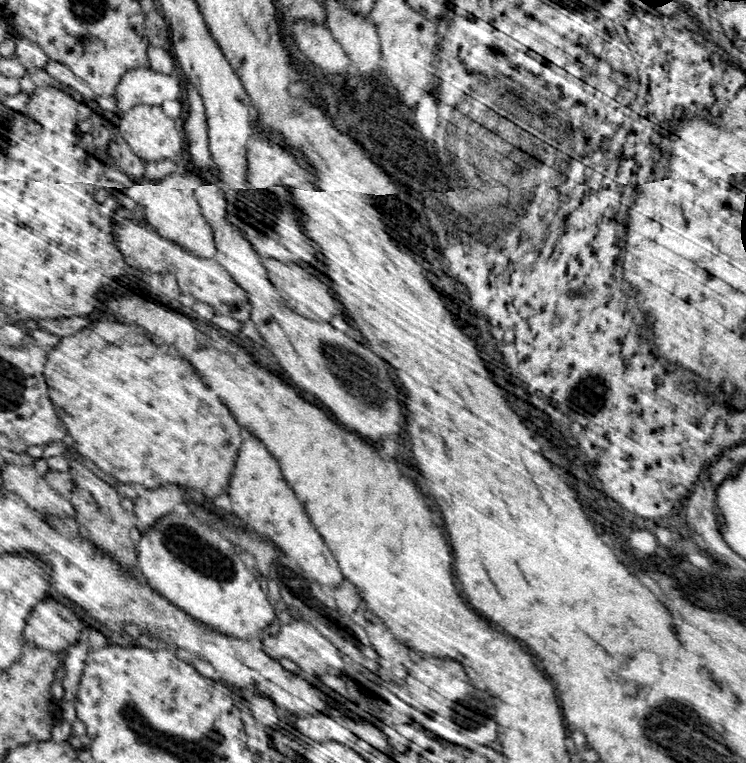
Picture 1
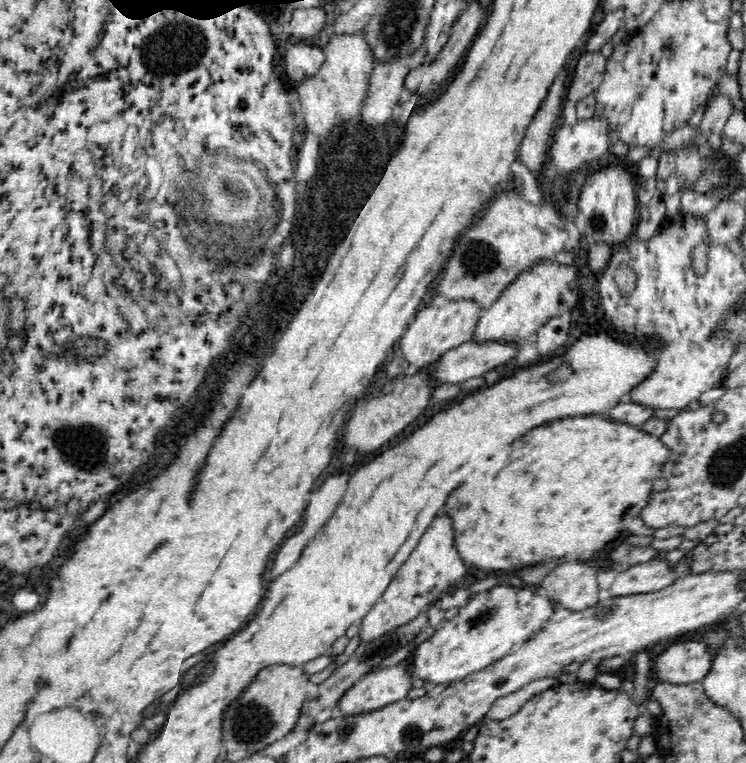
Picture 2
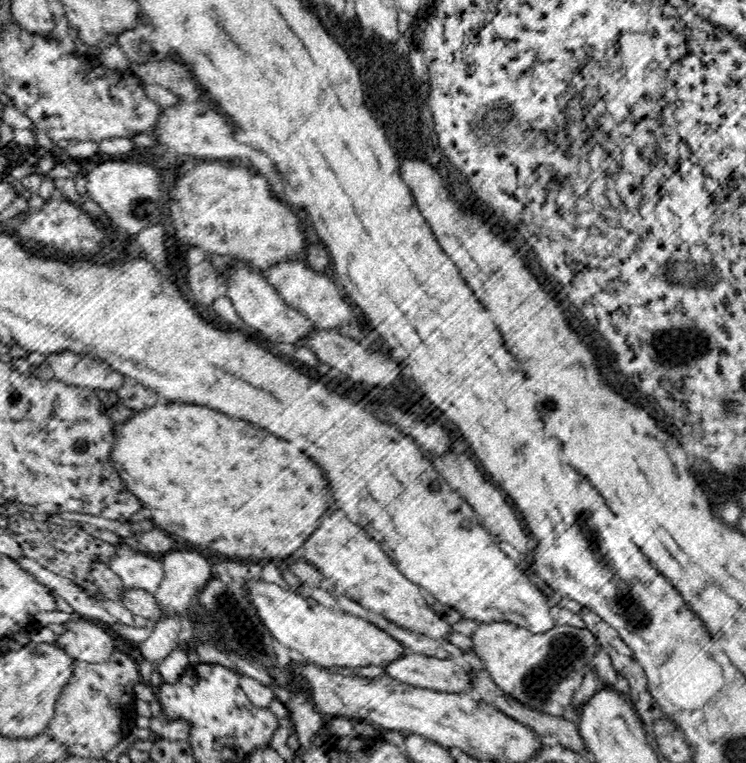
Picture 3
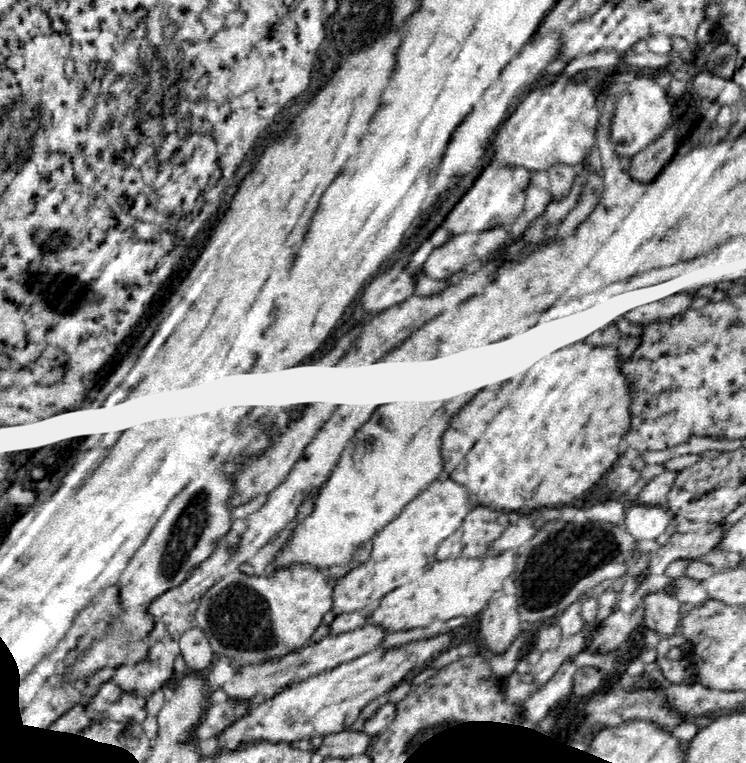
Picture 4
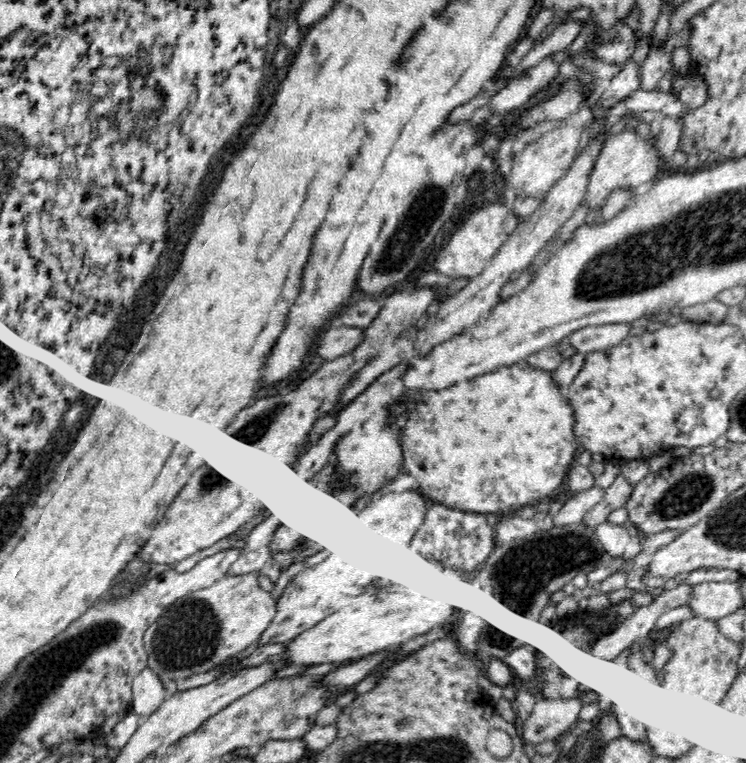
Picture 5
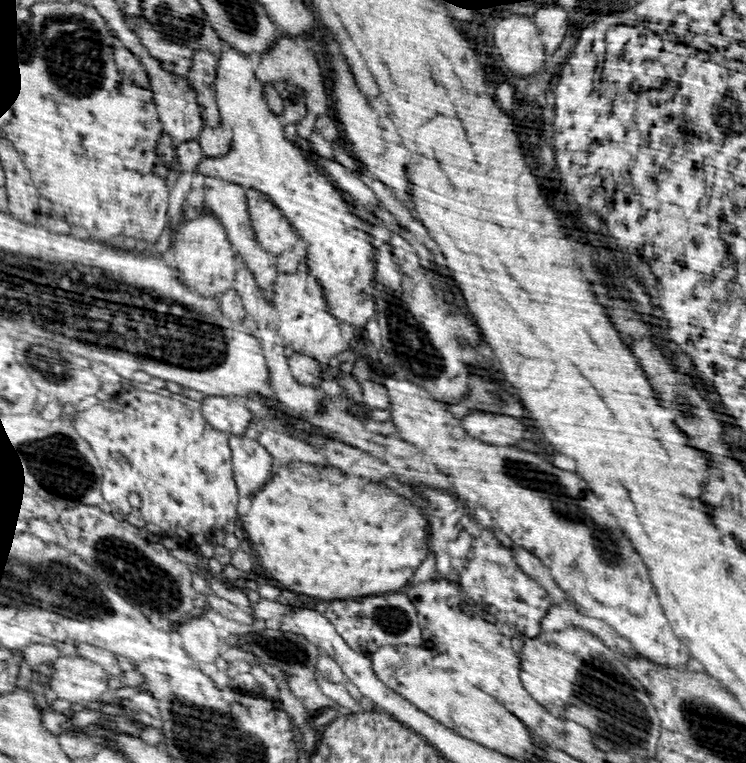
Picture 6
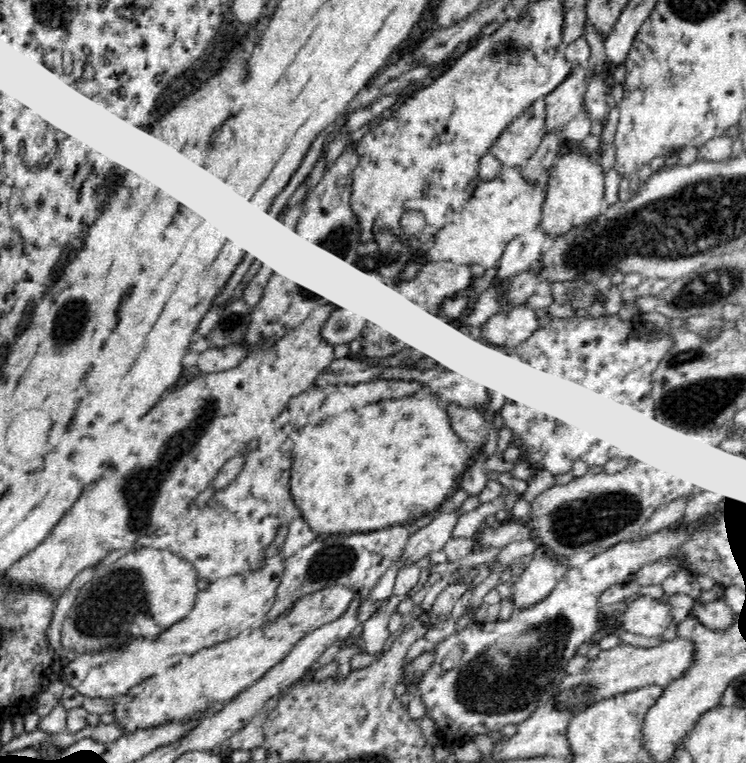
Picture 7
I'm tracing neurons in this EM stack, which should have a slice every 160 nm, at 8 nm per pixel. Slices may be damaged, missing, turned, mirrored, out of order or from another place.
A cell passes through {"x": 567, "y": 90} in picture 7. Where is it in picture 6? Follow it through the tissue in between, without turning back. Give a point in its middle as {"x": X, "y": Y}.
{"x": 226, "y": 200}

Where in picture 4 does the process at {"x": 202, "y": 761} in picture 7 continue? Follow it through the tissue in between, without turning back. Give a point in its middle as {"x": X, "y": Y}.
{"x": 348, "y": 744}

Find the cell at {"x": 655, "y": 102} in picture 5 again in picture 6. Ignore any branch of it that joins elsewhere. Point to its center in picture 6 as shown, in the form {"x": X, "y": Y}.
{"x": 339, "y": 253}

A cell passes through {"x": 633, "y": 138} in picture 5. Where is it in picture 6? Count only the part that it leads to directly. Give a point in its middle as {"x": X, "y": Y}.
{"x": 202, "y": 257}

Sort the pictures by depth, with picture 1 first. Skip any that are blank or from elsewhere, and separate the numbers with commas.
1, 2, 3, 4, 5, 6, 7

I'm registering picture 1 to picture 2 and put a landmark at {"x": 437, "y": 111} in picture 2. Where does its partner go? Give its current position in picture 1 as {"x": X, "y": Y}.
{"x": 323, "y": 66}

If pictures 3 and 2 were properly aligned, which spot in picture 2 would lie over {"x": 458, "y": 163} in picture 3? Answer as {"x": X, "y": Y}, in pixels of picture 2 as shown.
{"x": 262, "y": 234}

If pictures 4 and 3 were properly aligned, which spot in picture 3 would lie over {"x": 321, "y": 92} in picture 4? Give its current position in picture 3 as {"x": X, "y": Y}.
{"x": 446, "y": 157}

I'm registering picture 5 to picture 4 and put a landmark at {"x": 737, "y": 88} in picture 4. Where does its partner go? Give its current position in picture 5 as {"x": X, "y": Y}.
{"x": 724, "y": 115}

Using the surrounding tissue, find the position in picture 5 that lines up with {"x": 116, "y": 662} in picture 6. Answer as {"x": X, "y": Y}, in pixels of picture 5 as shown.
{"x": 686, "y": 581}

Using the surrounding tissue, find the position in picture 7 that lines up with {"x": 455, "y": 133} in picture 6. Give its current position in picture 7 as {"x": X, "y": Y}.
{"x": 334, "y": 13}

